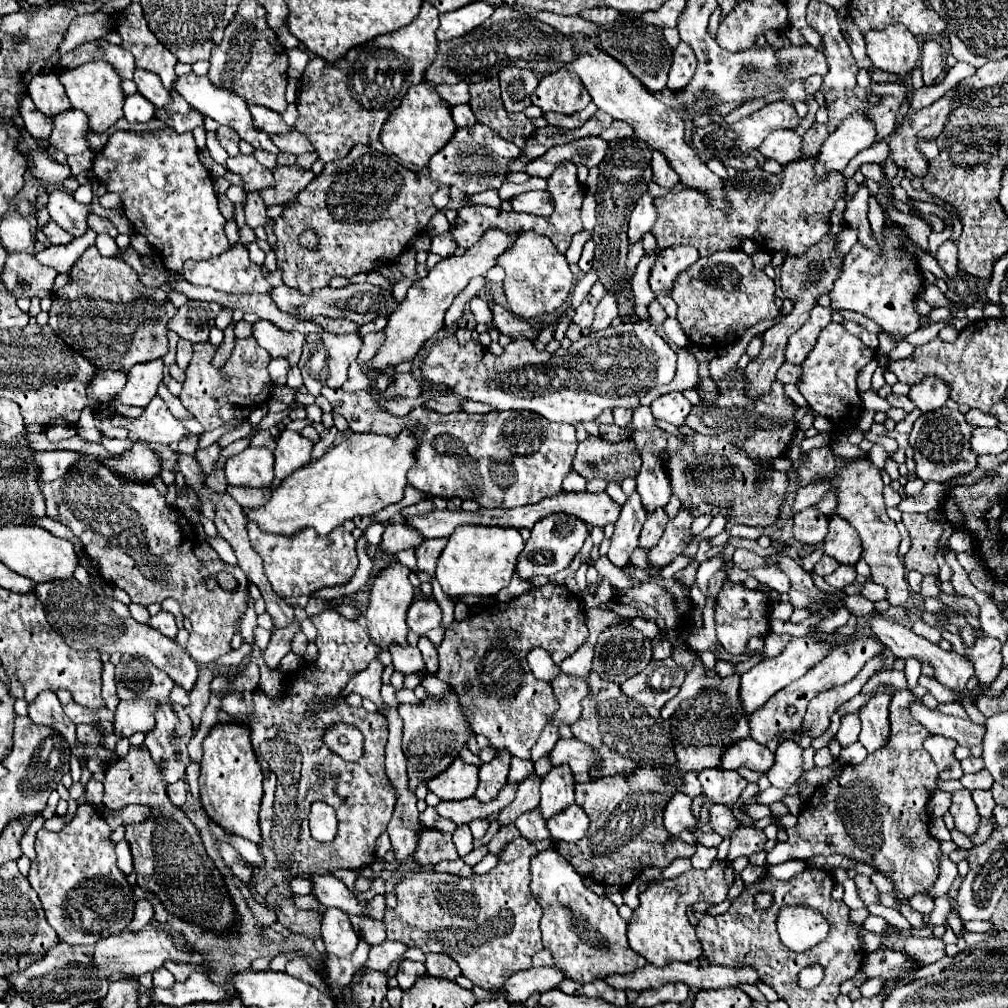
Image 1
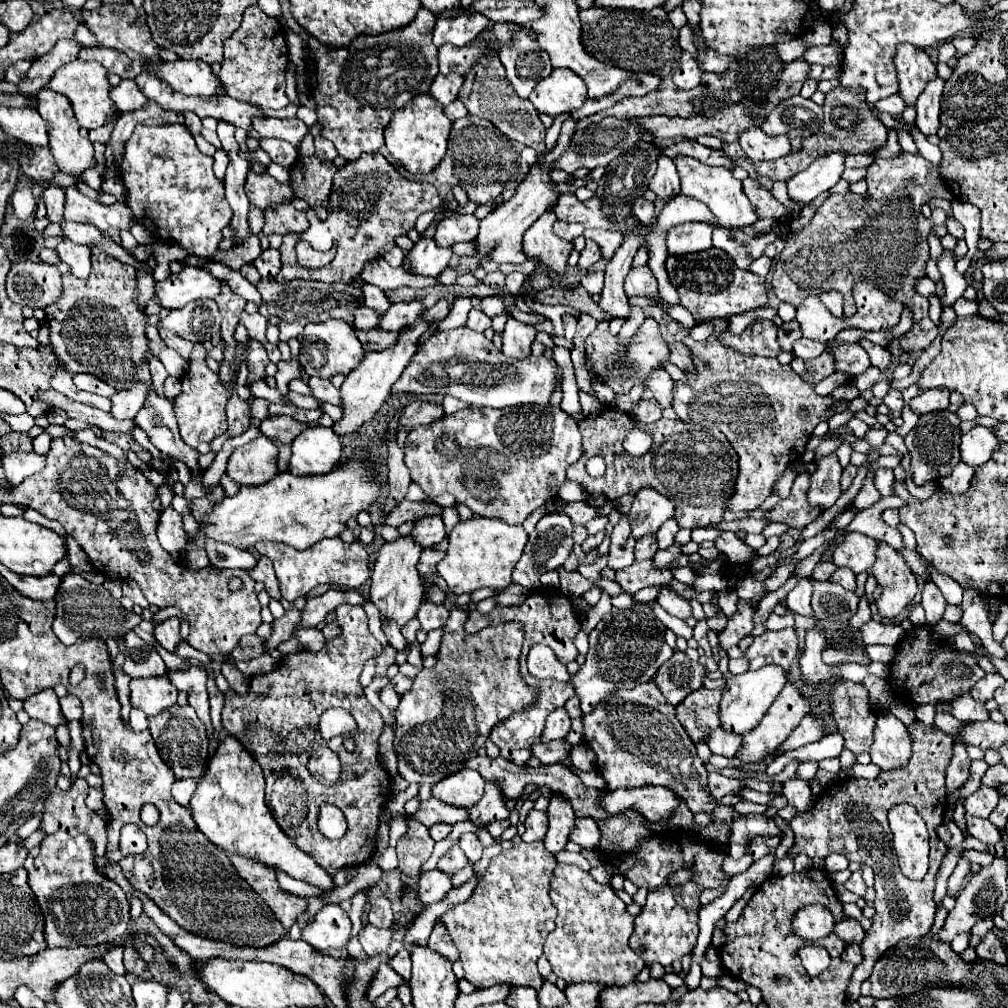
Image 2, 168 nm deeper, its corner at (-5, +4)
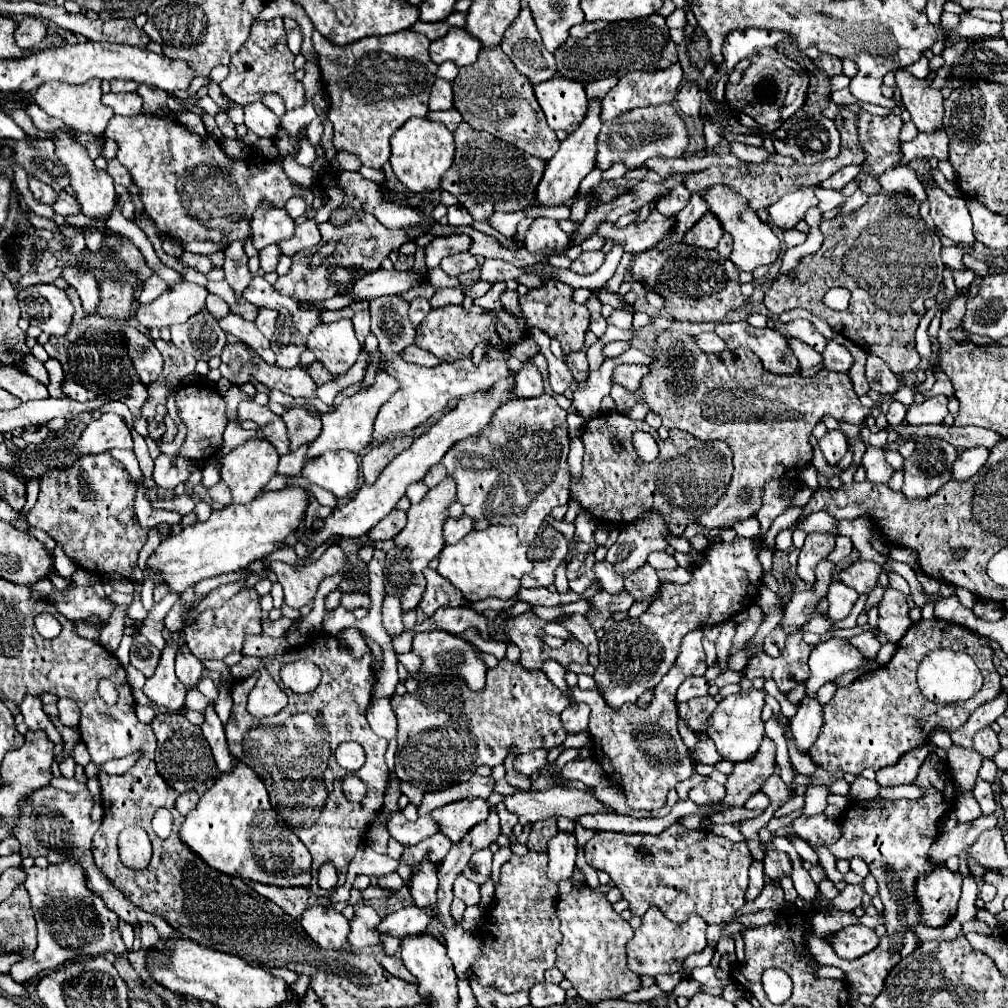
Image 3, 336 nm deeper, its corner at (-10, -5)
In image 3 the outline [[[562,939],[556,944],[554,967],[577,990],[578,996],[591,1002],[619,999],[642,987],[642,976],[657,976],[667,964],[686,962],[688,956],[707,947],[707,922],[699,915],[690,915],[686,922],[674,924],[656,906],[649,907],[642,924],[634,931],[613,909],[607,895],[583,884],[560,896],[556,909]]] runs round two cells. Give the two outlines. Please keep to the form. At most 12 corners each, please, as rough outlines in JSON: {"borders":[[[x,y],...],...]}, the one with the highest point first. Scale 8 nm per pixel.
{"borders":[[[583,884],[560,896],[554,967],[591,1002],[642,987],[634,929]],[[656,906],[626,946],[639,976],[707,947],[707,922],[674,924]]]}

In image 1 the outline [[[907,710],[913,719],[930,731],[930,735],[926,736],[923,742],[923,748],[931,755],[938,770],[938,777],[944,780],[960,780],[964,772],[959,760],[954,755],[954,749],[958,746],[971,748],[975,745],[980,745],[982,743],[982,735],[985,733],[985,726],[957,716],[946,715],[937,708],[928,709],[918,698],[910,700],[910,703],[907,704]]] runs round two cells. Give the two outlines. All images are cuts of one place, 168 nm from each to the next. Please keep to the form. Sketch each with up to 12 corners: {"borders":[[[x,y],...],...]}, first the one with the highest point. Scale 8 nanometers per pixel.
{"borders":[[[920,699],[907,710],[930,734],[958,746],[982,743],[985,726],[928,709]],[[938,734],[926,736],[931,755],[940,779],[964,775],[954,755],[957,741]]]}

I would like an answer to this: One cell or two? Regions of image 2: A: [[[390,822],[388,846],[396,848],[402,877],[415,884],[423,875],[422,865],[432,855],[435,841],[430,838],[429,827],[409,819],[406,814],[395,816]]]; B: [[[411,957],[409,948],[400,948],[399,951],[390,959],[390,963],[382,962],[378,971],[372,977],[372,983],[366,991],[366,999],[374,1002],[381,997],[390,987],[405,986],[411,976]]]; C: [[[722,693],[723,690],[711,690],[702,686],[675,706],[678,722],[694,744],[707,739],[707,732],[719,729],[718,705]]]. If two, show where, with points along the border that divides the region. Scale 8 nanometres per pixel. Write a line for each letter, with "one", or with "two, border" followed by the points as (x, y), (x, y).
A: two, border (409, 819), (406, 832), (396, 842), (395, 847)
B: two, border (389, 963), (397, 972), (406, 982)
C: one

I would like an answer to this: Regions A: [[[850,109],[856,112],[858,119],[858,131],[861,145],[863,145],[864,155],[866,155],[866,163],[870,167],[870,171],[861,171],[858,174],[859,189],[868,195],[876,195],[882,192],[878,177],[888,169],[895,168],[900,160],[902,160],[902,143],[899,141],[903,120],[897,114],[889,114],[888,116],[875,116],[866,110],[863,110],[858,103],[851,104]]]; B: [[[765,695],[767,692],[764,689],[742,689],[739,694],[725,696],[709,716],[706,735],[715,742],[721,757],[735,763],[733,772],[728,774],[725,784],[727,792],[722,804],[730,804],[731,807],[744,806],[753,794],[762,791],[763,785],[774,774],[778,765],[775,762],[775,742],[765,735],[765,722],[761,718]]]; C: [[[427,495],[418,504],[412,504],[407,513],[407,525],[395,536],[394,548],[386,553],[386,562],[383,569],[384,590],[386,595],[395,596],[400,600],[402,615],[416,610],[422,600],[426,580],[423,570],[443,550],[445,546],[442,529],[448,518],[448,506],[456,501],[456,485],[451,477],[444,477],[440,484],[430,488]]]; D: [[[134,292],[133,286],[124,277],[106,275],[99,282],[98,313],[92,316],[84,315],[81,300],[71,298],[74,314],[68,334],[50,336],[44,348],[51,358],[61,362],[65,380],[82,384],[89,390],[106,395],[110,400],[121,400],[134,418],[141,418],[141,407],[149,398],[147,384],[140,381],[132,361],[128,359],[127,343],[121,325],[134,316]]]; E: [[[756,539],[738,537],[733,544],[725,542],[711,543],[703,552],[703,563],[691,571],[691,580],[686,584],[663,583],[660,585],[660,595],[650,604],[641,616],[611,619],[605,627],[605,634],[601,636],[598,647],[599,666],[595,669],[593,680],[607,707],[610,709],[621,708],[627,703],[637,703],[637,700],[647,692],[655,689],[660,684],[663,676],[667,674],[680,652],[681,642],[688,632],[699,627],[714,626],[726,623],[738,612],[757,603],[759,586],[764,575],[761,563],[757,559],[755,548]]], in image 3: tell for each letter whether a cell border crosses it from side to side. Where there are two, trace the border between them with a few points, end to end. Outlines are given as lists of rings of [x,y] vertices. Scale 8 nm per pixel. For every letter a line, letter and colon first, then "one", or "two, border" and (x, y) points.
A: one
B: two, border (765, 735), (760, 741), (756, 752), (748, 759), (735, 763)
C: one
D: one
E: one

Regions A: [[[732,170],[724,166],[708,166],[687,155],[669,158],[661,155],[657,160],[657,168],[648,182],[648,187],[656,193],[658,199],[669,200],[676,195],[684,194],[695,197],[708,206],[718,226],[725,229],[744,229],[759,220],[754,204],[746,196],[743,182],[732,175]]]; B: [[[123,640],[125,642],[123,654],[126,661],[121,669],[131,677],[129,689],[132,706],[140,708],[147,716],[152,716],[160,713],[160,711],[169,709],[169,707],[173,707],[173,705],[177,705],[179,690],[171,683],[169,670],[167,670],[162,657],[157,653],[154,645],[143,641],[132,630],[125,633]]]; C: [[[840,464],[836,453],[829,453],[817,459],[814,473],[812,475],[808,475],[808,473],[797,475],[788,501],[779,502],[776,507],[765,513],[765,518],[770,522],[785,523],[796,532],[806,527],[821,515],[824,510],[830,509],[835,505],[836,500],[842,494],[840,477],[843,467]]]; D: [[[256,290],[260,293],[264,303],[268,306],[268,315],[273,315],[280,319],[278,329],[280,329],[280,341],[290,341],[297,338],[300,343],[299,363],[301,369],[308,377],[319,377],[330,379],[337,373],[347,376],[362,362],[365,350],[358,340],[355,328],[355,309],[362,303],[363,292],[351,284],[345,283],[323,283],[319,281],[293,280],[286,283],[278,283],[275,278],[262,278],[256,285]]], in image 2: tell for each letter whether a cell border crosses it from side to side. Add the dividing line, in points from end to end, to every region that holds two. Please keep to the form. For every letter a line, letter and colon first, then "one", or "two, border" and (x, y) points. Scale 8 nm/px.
A: two, border (673, 158), (672, 160), (678, 173), (681, 193)
B: two, border (167, 670), (160, 674), (144, 677), (138, 676), (131, 679)
C: two, border (811, 475), (806, 494), (807, 501), (812, 506), (819, 506), (823, 510)
D: two, border (352, 324), (340, 318), (310, 321), (297, 335), (297, 338)

